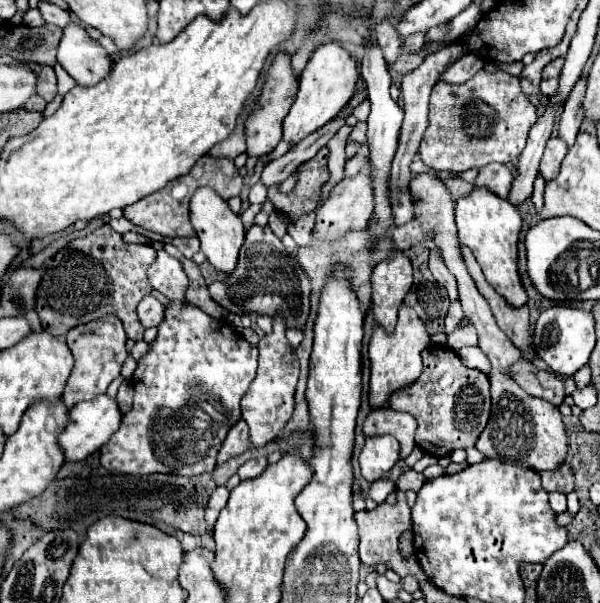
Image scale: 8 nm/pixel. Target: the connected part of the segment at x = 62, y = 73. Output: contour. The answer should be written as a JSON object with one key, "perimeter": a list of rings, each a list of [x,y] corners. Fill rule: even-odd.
{"perimeter":[[[59,63],[55,64],[54,70],[57,76],[58,94],[63,98],[76,85],[76,82]]]}

